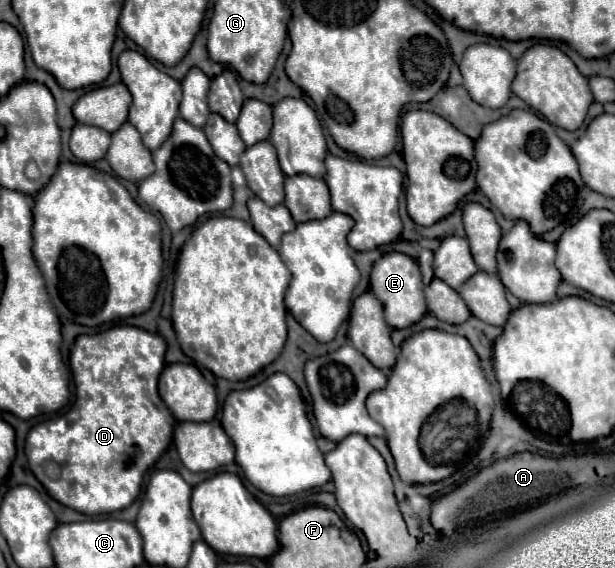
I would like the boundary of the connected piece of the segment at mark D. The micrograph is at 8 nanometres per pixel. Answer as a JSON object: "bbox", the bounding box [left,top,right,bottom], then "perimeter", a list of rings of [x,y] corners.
{"bbox":[25,325,175,515],"perimeter":[[[119,325],[95,335],[79,335],[71,349],[71,371],[75,381],[75,405],[67,415],[57,415],[35,425],[25,443],[29,469],[49,495],[85,515],[113,513],[129,507],[139,491],[145,471],[172,442],[175,419],[161,401],[158,380],[165,367],[165,339],[139,327]]]}

